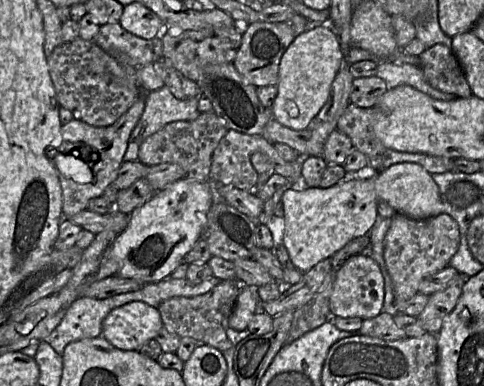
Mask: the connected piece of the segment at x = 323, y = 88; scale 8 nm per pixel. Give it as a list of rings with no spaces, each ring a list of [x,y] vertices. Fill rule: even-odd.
[[[322,23],[298,35],[284,52],[279,64],[278,93],[271,106],[272,118],[283,126],[309,129],[309,125],[326,103],[344,52],[331,24]]]

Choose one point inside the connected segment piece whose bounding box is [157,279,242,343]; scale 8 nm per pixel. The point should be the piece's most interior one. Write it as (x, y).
(192, 317)

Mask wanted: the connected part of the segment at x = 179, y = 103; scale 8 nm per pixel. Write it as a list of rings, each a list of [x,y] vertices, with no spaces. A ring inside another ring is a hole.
[[[167,86],[147,92],[144,111],[131,133],[124,160],[138,160],[141,143],[167,124],[197,119],[201,114],[198,110],[198,99],[199,96],[185,100],[177,99]]]

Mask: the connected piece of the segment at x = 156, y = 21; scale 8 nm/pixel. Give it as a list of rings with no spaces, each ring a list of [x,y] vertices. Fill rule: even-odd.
[[[138,1],[124,6],[119,23],[126,31],[143,39],[152,39],[163,29],[162,19]]]

